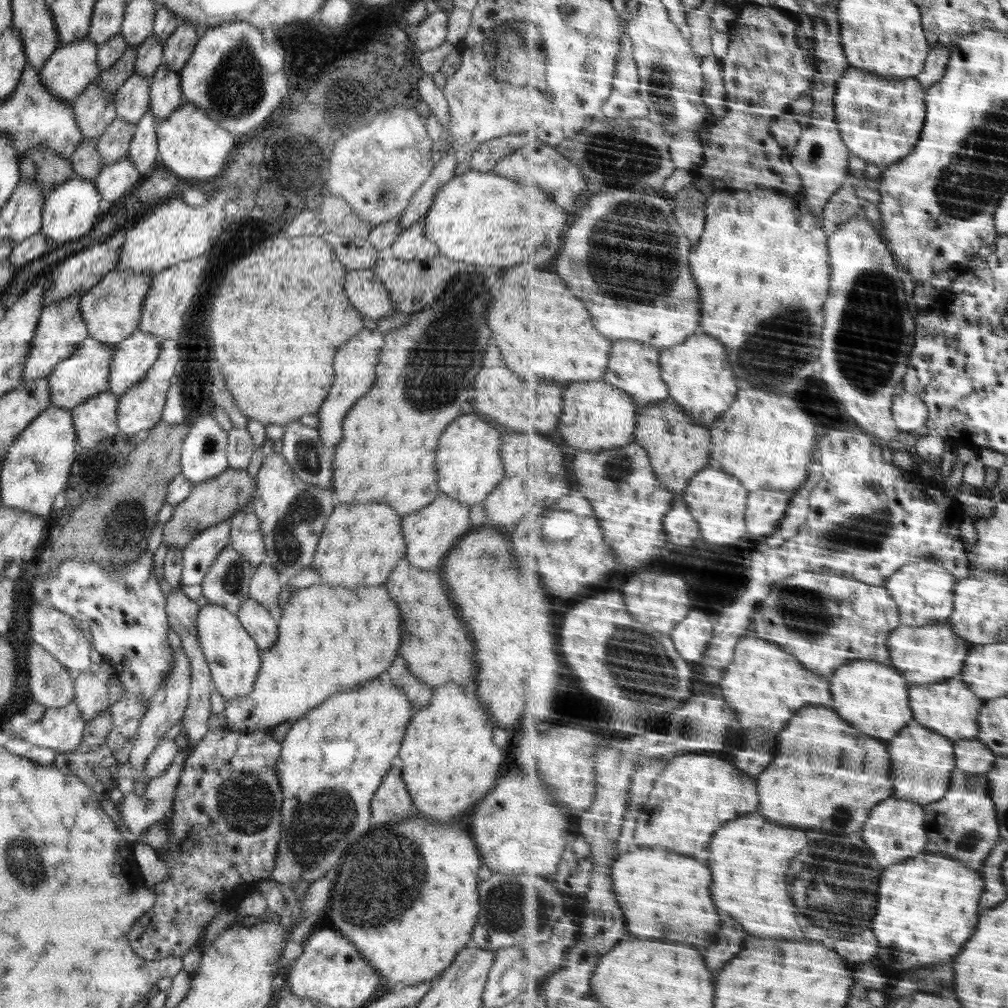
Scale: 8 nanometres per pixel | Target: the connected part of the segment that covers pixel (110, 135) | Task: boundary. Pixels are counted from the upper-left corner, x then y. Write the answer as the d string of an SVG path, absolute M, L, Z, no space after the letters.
M116 117L106 130L97 139L100 163L102 166L108 163L120 161L130 148L130 142L136 132L136 125L130 121L124 121Z

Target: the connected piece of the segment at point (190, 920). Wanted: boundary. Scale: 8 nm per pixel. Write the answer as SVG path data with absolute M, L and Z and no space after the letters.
M217 729L216 731L209 731L200 740L200 743L194 746L190 756L185 759L183 772L172 802L172 816L166 819L167 829L170 829L171 833L171 842L162 851L164 852L164 859L168 863L168 876L164 876L164 880L153 887L154 893L156 893L154 906L140 917L140 920L132 926L132 932L128 934L130 946L142 959L151 961L167 956L183 957L192 946L195 946L200 935L208 927L208 923L212 921L213 915L225 908L224 898L227 895L232 893L244 895L251 890L254 882L271 878L278 851L278 842L280 841L280 828L282 828L281 806L284 793L280 789L281 785L274 766L279 760L280 752L281 744L274 739L273 730L238 733L228 729Z

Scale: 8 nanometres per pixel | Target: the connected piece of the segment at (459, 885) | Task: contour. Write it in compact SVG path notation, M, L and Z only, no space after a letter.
M420 816L418 820L406 819L400 826L398 823L396 826L388 824L378 832L368 831L362 840L349 848L338 878L335 876L323 914L329 920L329 926L350 939L376 973L380 973L383 985L391 988L403 982L406 986L417 986L436 979L451 966L456 954L472 943L474 926L480 914L480 896L476 886L482 858L470 832L456 824L436 824L420 820Z

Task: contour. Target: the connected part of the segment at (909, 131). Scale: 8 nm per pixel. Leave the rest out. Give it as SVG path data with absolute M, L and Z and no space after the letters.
M850 67L836 96L840 131L854 155L887 170L909 157L918 146L928 116L928 93L918 77L892 79Z

